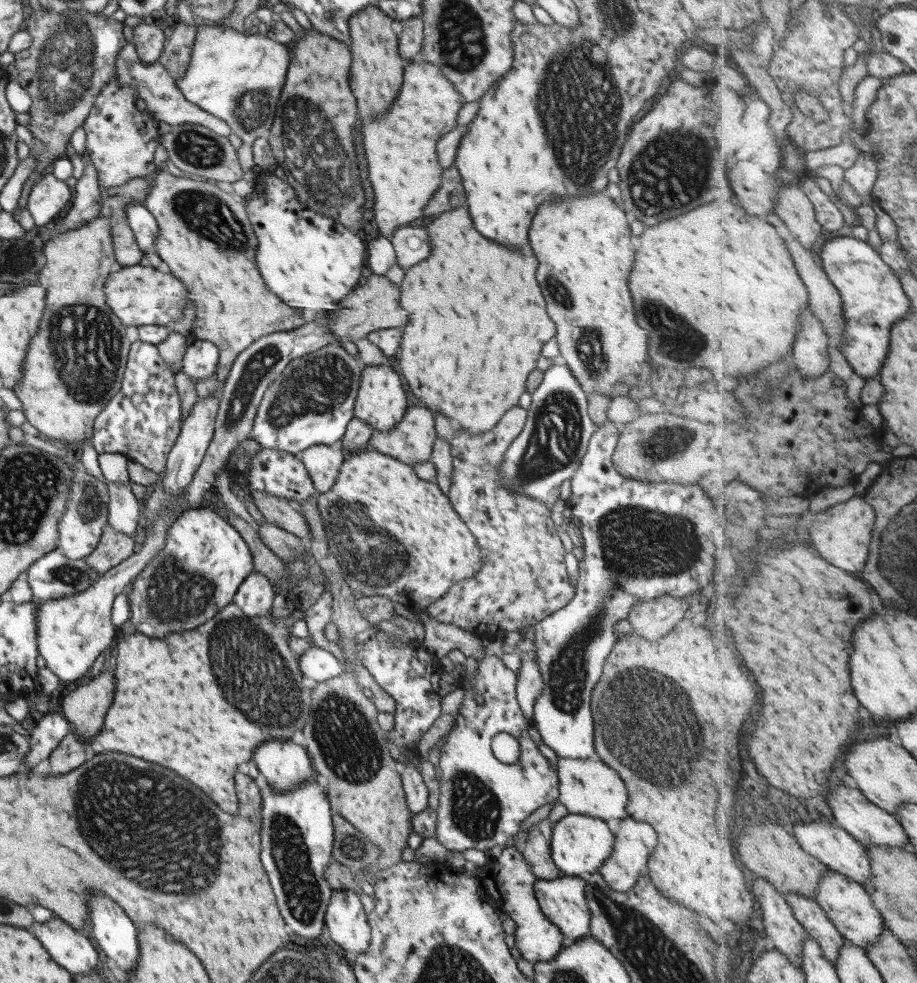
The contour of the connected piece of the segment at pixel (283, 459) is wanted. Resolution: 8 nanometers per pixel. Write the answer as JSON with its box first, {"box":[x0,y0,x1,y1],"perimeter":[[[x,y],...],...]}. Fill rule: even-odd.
{"box":[227,447,317,510],"perimeter":[[[260,447],[255,454],[253,453],[247,472],[227,475],[230,486],[243,488],[247,493],[247,500],[250,501],[252,501],[253,492],[264,493],[286,501],[291,509],[297,510],[298,507],[305,505],[314,495],[317,495],[316,488],[313,487],[313,481],[309,479],[299,455],[277,449]],[[245,478],[247,479],[246,484]]]}

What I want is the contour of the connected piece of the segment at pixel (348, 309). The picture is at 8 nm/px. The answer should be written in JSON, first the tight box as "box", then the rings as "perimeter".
{"box":[322,274,405,343],"perimeter":[[[366,274],[353,293],[347,294],[339,302],[341,308],[331,311],[328,319],[322,322],[341,343],[347,340],[354,343],[356,339],[366,338],[367,334],[377,329],[405,326],[405,309],[399,305],[399,294],[397,285],[391,284],[385,275]]]}

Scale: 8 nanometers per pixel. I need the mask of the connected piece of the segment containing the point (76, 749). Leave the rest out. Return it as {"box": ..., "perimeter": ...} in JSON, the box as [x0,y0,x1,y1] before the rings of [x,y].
{"box":[44,731,89,775],"perimeter":[[[69,731],[49,753],[49,772],[44,775],[56,775],[59,773],[67,773],[78,768],[84,761],[83,748],[89,742],[81,739],[77,733]]]}

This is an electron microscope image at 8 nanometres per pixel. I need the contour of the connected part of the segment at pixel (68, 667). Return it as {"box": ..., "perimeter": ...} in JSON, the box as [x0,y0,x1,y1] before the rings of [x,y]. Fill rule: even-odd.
{"box":[35,504,188,682],"perimeter":[[[188,504],[178,506],[174,510],[164,510],[164,513],[155,513],[148,534],[141,544],[141,549],[135,554],[131,554],[125,561],[113,566],[109,571],[98,575],[97,580],[91,582],[91,586],[83,588],[81,592],[57,598],[57,600],[39,600],[37,604],[37,614],[35,621],[37,626],[37,652],[45,668],[48,668],[61,682],[73,682],[88,674],[89,668],[93,666],[95,658],[105,650],[113,637],[117,636],[117,628],[111,623],[111,604],[113,598],[117,596],[123,588],[127,586],[145,569],[145,566],[160,552],[165,546],[169,528],[177,521]]]}

